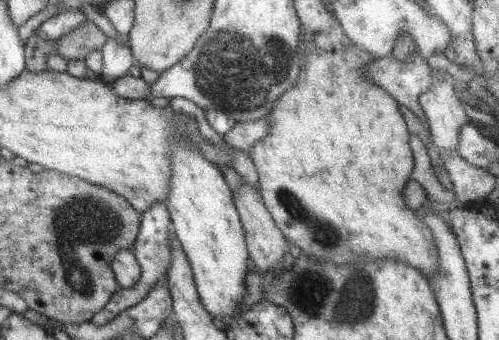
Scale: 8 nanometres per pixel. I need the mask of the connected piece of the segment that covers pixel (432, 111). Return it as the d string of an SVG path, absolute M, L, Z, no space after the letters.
M431 69L433 87L419 95L418 101L426 117L427 129L430 132L431 143L441 151L457 151L458 132L469 120L466 117L465 108L455 98L452 84L454 78L442 70Z

